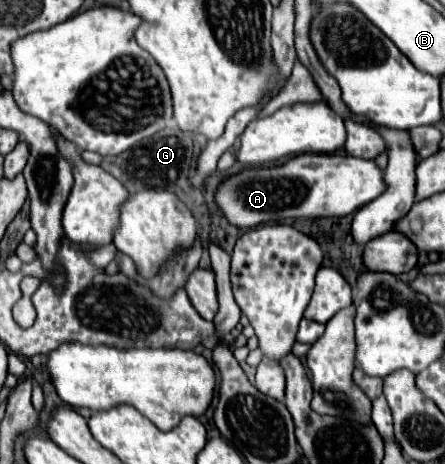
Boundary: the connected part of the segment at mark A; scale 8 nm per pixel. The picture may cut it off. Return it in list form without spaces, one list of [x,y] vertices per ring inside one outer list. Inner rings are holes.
[[[298,155],[282,167],[244,169],[228,177],[216,193],[216,203],[230,223],[254,227],[290,217],[344,217],[386,191],[384,171],[374,159],[352,155]]]

